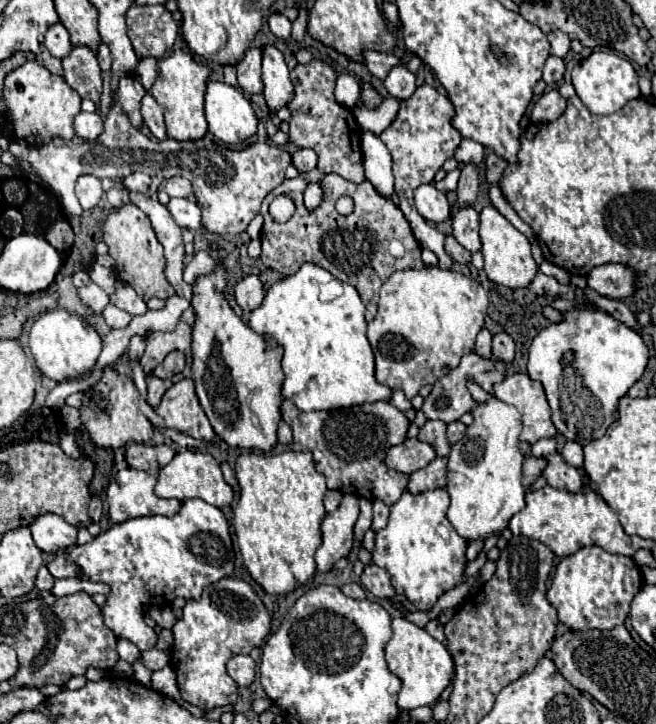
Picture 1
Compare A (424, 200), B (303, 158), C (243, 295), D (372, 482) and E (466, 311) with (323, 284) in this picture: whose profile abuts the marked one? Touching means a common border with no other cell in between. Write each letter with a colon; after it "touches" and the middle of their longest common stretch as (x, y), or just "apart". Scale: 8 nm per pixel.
A: apart
B: apart
C: touches (259, 305)
D: touches (331, 409)
E: touches (374, 360)

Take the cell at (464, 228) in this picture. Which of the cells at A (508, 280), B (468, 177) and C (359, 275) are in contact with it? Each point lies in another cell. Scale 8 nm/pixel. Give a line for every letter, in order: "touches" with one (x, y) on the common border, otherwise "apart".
A: touches (478, 232)
B: touches (462, 208)
C: apart

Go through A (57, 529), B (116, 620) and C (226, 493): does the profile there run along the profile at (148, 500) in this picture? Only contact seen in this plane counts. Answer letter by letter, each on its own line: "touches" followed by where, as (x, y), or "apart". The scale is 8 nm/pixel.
A: apart
B: touches (150, 514)
C: touches (160, 496)

